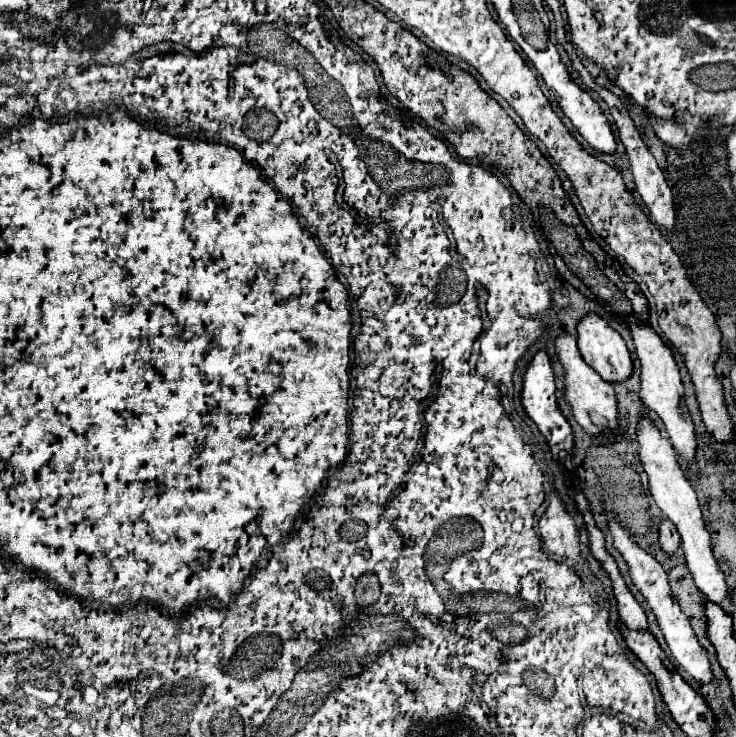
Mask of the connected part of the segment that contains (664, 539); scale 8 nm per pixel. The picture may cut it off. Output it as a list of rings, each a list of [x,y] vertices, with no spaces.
[[[663,520],[659,524],[659,544],[665,554],[673,554],[681,544],[681,538],[679,538],[679,532],[675,530],[675,524],[671,524],[669,520]]]

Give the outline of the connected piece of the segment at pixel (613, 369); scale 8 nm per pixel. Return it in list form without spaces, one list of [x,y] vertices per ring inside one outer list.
[[[589,312],[577,324],[577,346],[583,360],[607,382],[625,382],[631,374],[631,354],[617,330]]]

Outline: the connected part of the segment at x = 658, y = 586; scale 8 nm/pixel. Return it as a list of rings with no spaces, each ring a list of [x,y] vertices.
[[[609,518],[609,520],[607,520],[607,526],[609,526],[611,534],[613,534],[613,546],[615,546],[615,550],[623,556],[623,560],[625,560],[625,564],[627,564],[627,570],[629,570],[629,576],[631,576],[635,588],[643,594],[643,598],[647,600],[649,608],[653,610],[655,622],[657,622],[657,626],[661,628],[661,632],[663,632],[663,636],[665,636],[665,642],[667,642],[667,646],[669,646],[669,650],[671,650],[671,654],[673,654],[673,658],[679,662],[679,666],[681,666],[689,676],[693,676],[693,678],[699,680],[699,682],[709,682],[709,680],[711,680],[711,664],[709,664],[707,652],[699,646],[699,642],[697,642],[697,638],[695,638],[695,634],[693,634],[693,630],[691,630],[691,626],[689,626],[689,620],[687,620],[685,614],[681,612],[677,600],[671,596],[671,588],[669,588],[665,570],[661,568],[661,564],[659,564],[653,556],[649,556],[645,550],[641,550],[641,548],[631,540],[631,536],[619,526],[619,522],[617,522],[615,518]]]

